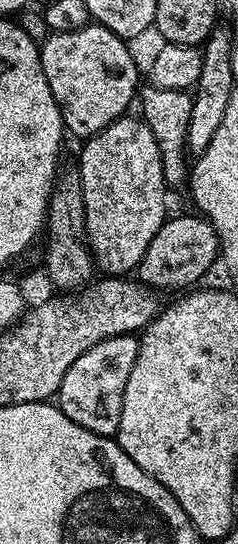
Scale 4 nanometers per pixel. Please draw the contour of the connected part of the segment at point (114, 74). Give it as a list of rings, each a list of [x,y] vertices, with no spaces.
[[[88,24],[80,30],[69,32],[56,30],[46,36],[48,38],[39,46],[41,68],[45,72],[45,80],[49,80],[49,92],[53,92],[59,105],[63,125],[70,133],[72,130],[79,140],[92,138],[130,111],[127,109],[136,101],[141,81],[139,82],[139,66],[127,47],[130,45],[124,39],[118,38],[116,34],[109,32],[109,28],[98,24]]]

